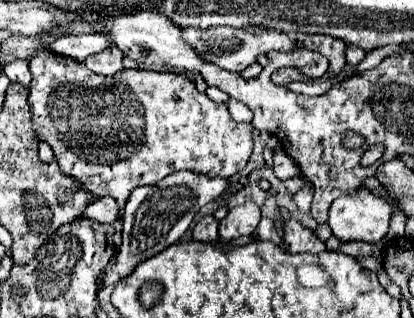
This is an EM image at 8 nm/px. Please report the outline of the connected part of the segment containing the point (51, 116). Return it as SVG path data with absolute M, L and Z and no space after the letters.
M45 48L29 62L29 68L33 76L29 106L39 140L51 146L55 160L67 176L81 180L83 188L95 196L113 196L121 208L137 186L153 186L173 172L189 170L213 178L231 178L249 162L253 150L253 124L235 122L227 104L217 104L207 94L197 92L195 84L185 74L121 70L115 76L97 76L83 64L61 60L61 56L49 56Z

